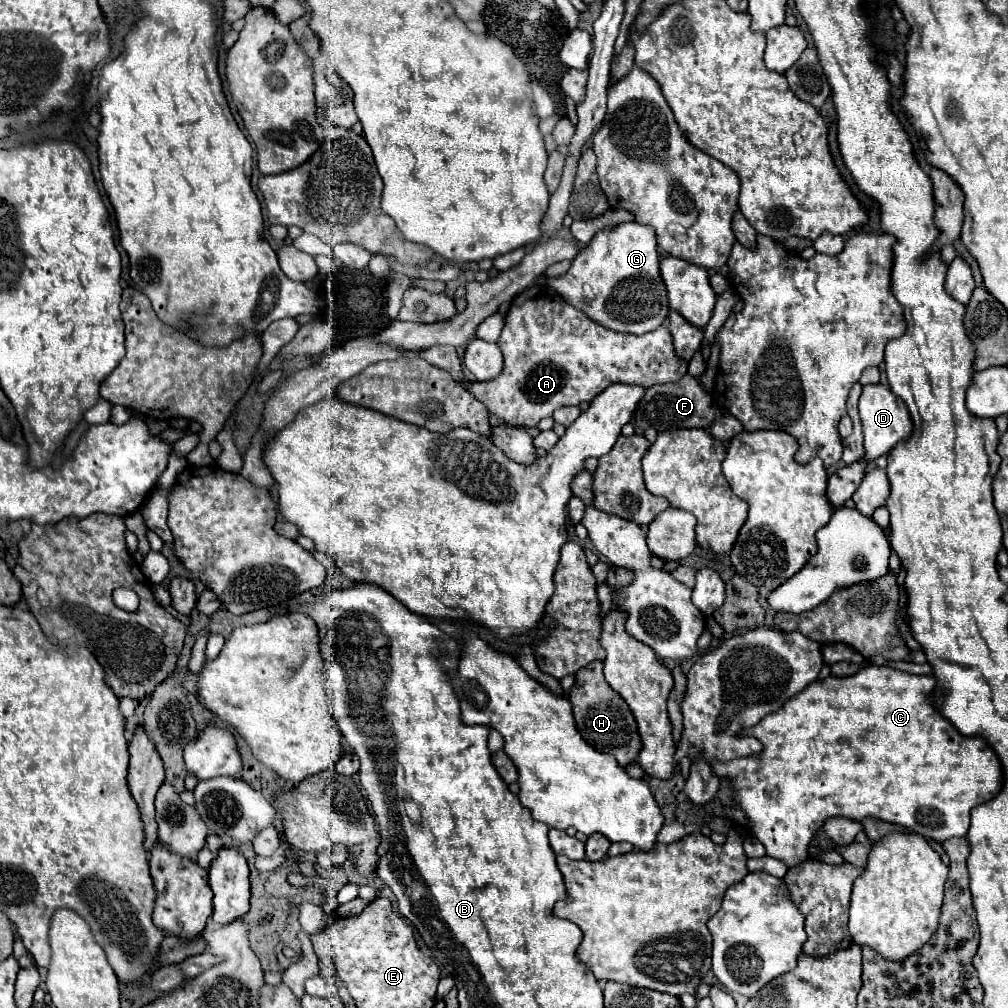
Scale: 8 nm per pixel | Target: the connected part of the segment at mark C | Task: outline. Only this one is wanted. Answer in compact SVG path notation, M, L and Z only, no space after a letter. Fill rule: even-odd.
M871 664L871 666L865 666L857 674L847 676L847 678L829 676L821 682L809 684L797 696L789 698L777 712L765 716L759 724L745 730L749 736L755 736L763 744L763 752L759 756L751 756L751 758L737 758L737 760L719 762L719 764L715 762L711 768L719 778L727 776L731 782L735 782L735 786L733 786L735 788L735 800L743 808L743 812L749 816L749 820L755 824L753 836L767 848L767 856L783 860L789 868L805 862L807 860L807 848L809 848L815 832L831 816L845 816L845 818L851 818L851 820L863 820L867 816L873 816L873 818L881 818L881 820L899 824L899 826L903 826L911 832L917 832L917 834L921 834L925 838L931 838L931 840L937 840L937 842L967 836L971 808L995 798L1001 792L1001 788L1003 788L1003 768L1001 768L1001 762L999 762L997 754L991 750L991 746L983 738L961 736L953 728L953 724L937 712L937 708L933 706L935 686L937 686L937 680L933 676L915 676L915 674L895 670L891 666Z

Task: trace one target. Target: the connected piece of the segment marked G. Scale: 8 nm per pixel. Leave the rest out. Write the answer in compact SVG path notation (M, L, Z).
M621 222L613 228L599 230L593 240L571 260L571 268L567 274L557 278L547 278L547 284L555 288L569 304L585 312L591 320L615 330L615 332L629 332L629 334L645 334L659 328L667 314L667 288L663 284L659 272L659 254L657 254L657 240L655 230L651 226L639 222Z

